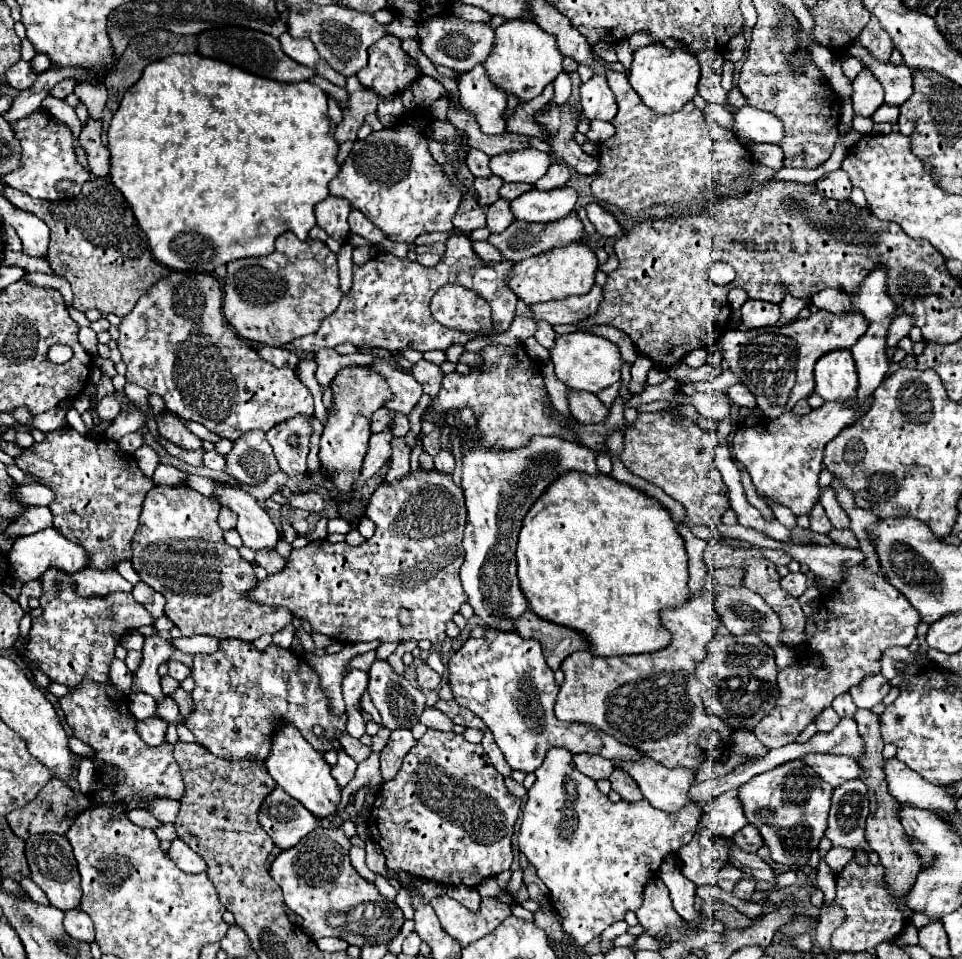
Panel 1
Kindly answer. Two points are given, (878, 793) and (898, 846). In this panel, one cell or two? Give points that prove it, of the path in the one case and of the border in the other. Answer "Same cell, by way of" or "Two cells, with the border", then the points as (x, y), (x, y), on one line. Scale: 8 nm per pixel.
Same cell, by way of (889, 820)

